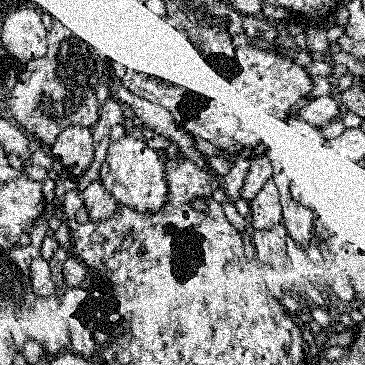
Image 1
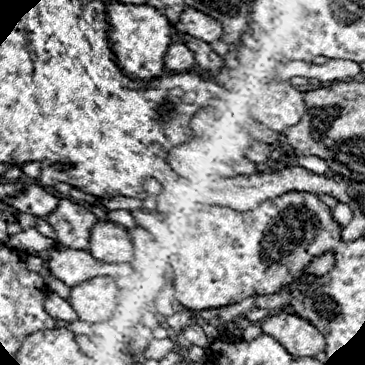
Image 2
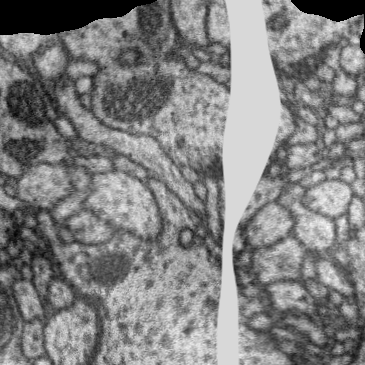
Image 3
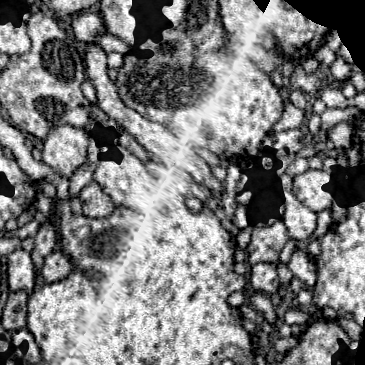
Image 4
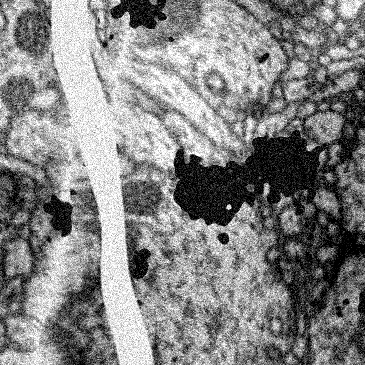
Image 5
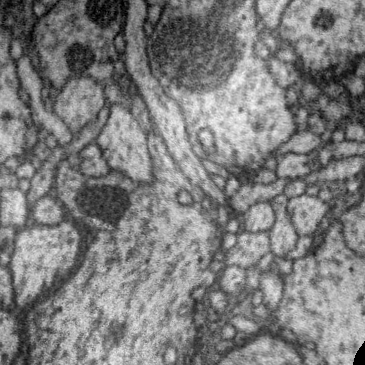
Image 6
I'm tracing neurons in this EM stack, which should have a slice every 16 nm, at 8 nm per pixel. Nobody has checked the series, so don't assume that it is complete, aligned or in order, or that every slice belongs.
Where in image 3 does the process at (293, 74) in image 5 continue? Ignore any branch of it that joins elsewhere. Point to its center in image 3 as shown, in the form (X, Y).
(307, 133)

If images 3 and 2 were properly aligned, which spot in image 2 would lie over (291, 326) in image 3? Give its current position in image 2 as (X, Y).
(15, 182)

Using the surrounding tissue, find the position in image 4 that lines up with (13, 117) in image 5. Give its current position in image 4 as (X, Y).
(49, 129)

